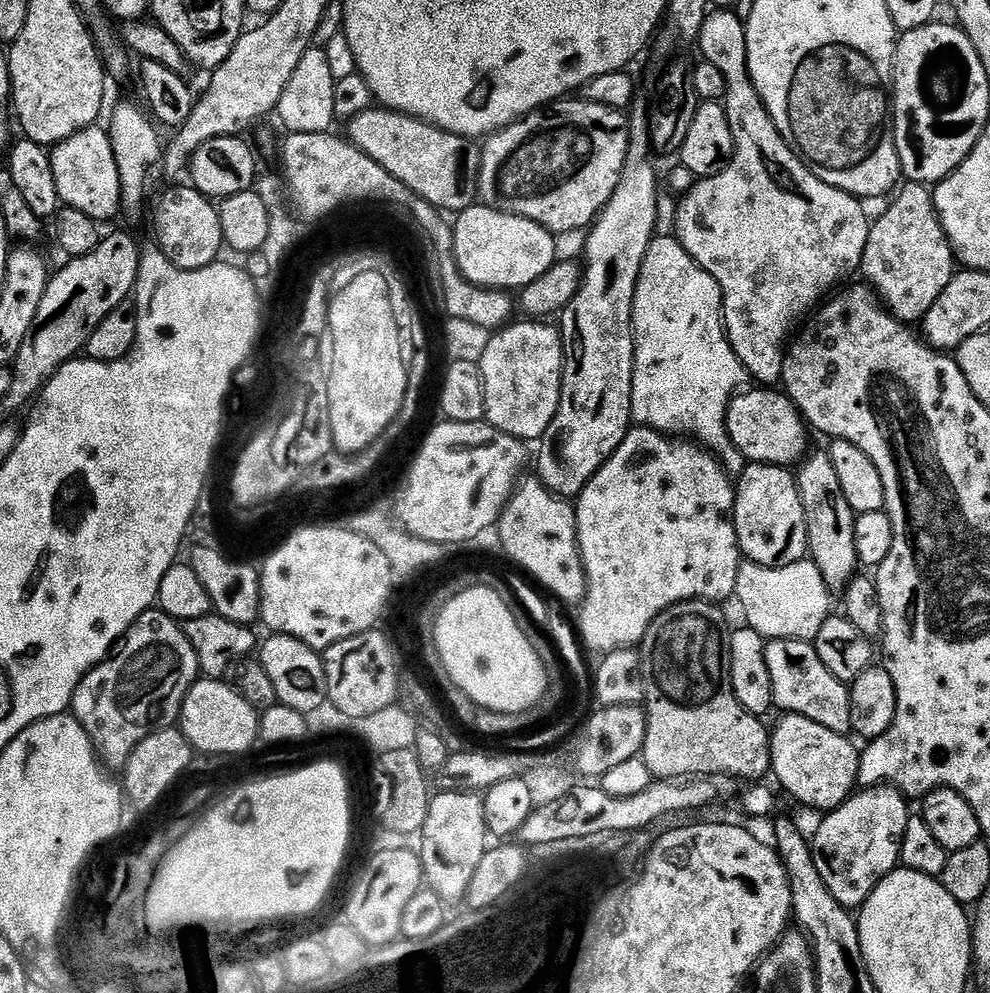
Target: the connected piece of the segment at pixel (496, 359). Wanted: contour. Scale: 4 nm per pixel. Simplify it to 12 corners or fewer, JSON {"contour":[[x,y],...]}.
{"contour":[[557,325],[493,333],[478,363],[485,421],[531,442],[557,414]]}

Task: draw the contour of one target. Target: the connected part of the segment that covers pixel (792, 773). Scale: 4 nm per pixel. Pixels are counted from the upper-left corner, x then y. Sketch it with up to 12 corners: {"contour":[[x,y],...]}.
{"contour":[[784,714],[771,775],[800,804],[831,810],[858,788],[845,733]]}

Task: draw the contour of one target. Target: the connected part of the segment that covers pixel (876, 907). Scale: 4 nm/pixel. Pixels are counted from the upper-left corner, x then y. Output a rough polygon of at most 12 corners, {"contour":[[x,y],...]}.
{"contour":[[897,866],[858,910],[868,968],[974,968],[965,905]]}

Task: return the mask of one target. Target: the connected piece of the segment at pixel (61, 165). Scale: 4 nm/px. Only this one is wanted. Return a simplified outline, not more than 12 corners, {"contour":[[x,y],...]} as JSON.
{"contour":[[103,127],[51,149],[64,208],[89,221],[121,211],[120,175]]}

